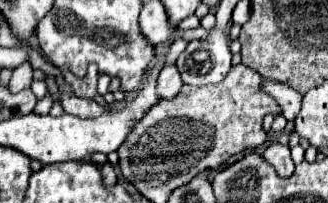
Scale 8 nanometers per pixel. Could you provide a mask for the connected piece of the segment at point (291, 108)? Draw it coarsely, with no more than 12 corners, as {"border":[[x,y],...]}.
{"border":[[261,81],[261,91],[275,97],[285,119],[295,119],[301,107],[289,85]]}

